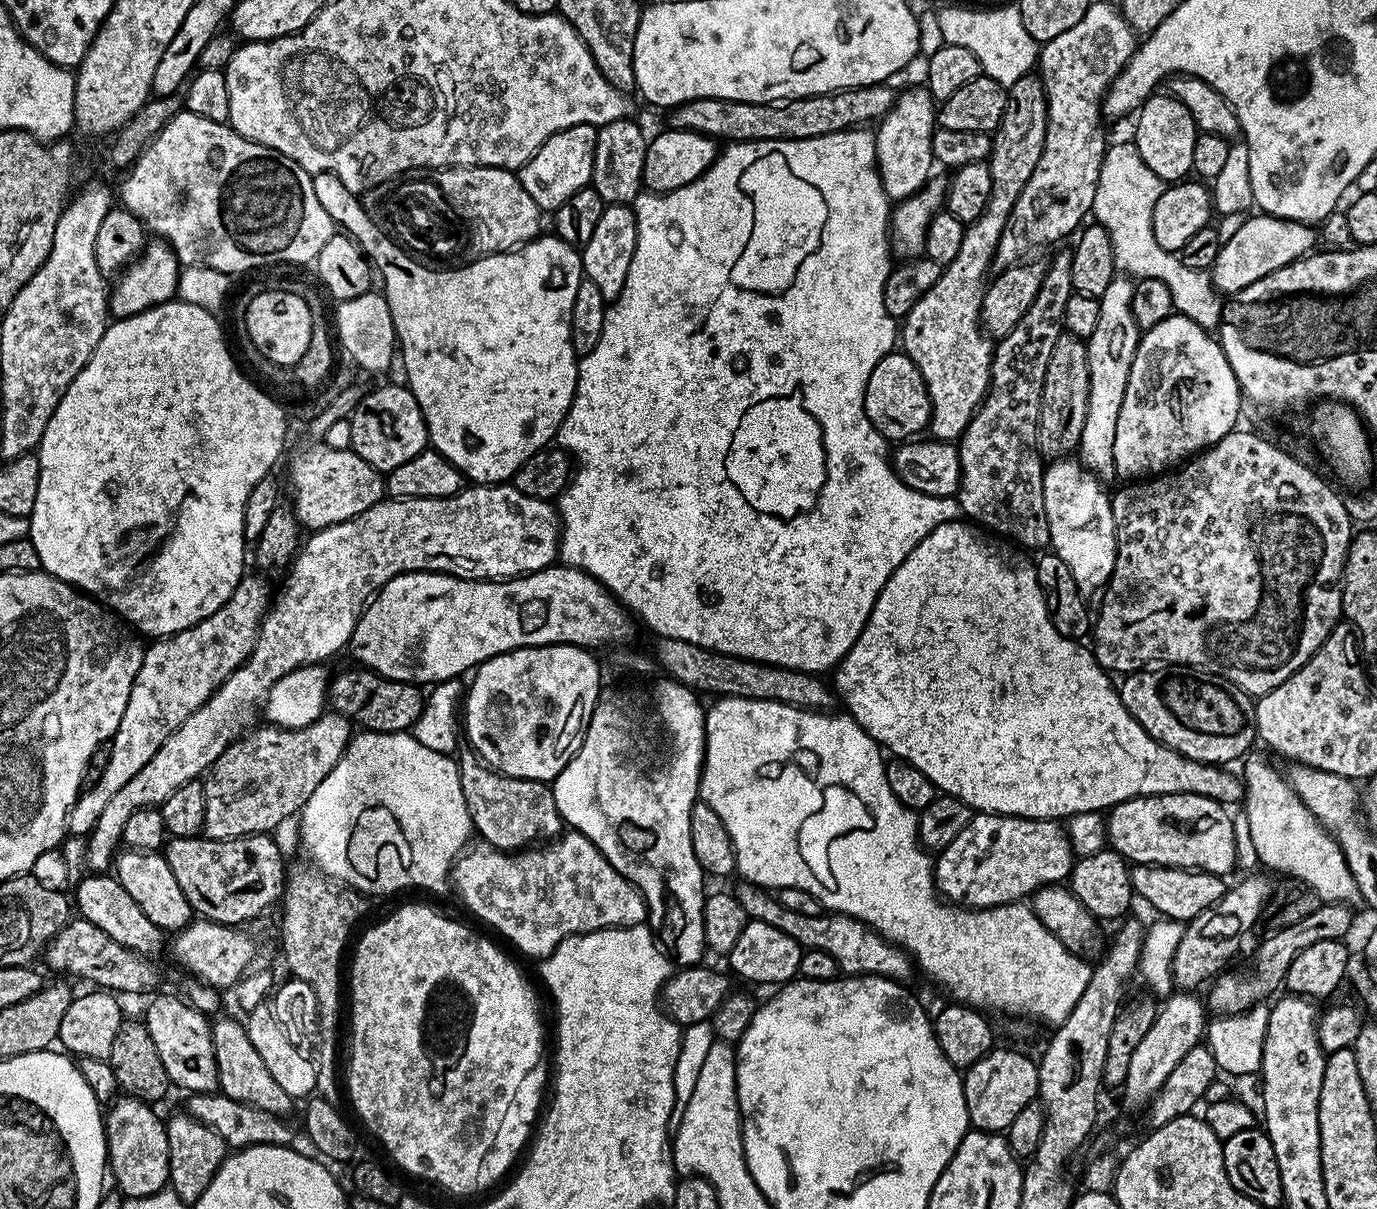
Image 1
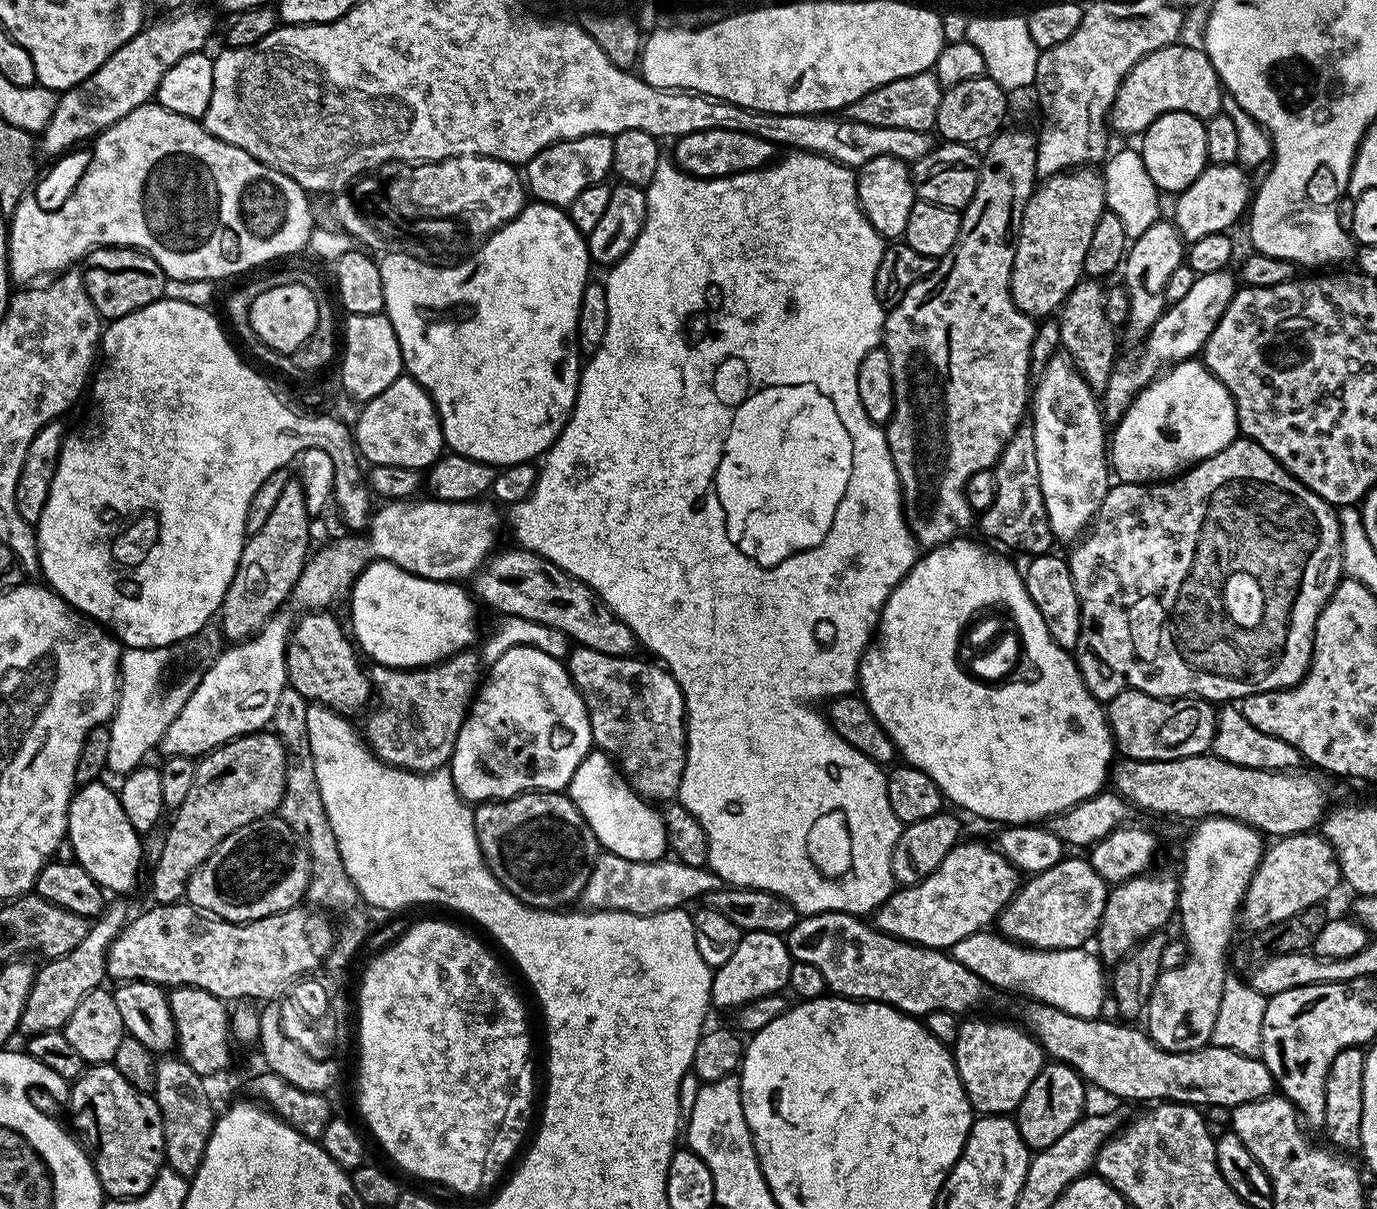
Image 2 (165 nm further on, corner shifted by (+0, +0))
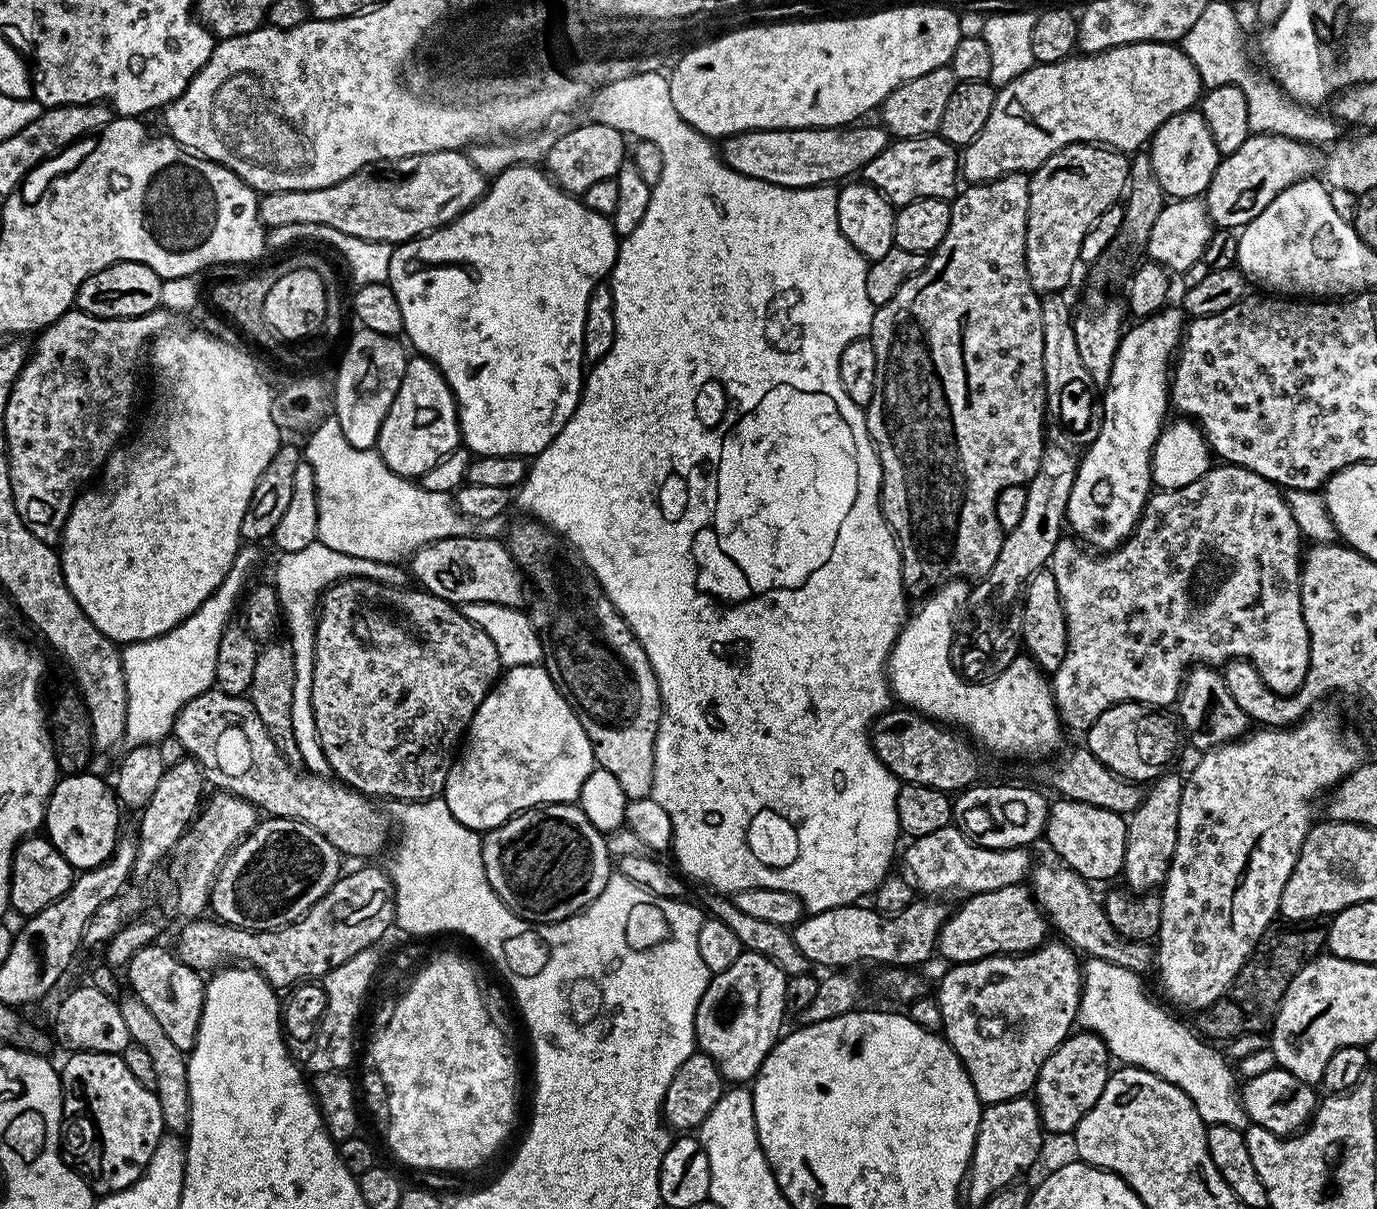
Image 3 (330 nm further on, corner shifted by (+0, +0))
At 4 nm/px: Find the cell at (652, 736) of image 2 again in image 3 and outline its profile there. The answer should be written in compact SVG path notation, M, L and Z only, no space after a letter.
M535 518L520 519L524 520L507 529L506 547L521 572L526 574L531 587L532 584L536 587L536 597L530 600L530 619L544 647L543 667L547 668L550 678L568 699L578 722L582 722L582 730L586 730L586 738L590 738L593 761L618 778L618 786L622 786L628 800L651 796L654 742L662 715L660 687L654 666L650 666L650 658L646 658L646 650L640 645L640 639L610 602L596 573L584 565L579 552L548 525L541 524Z

